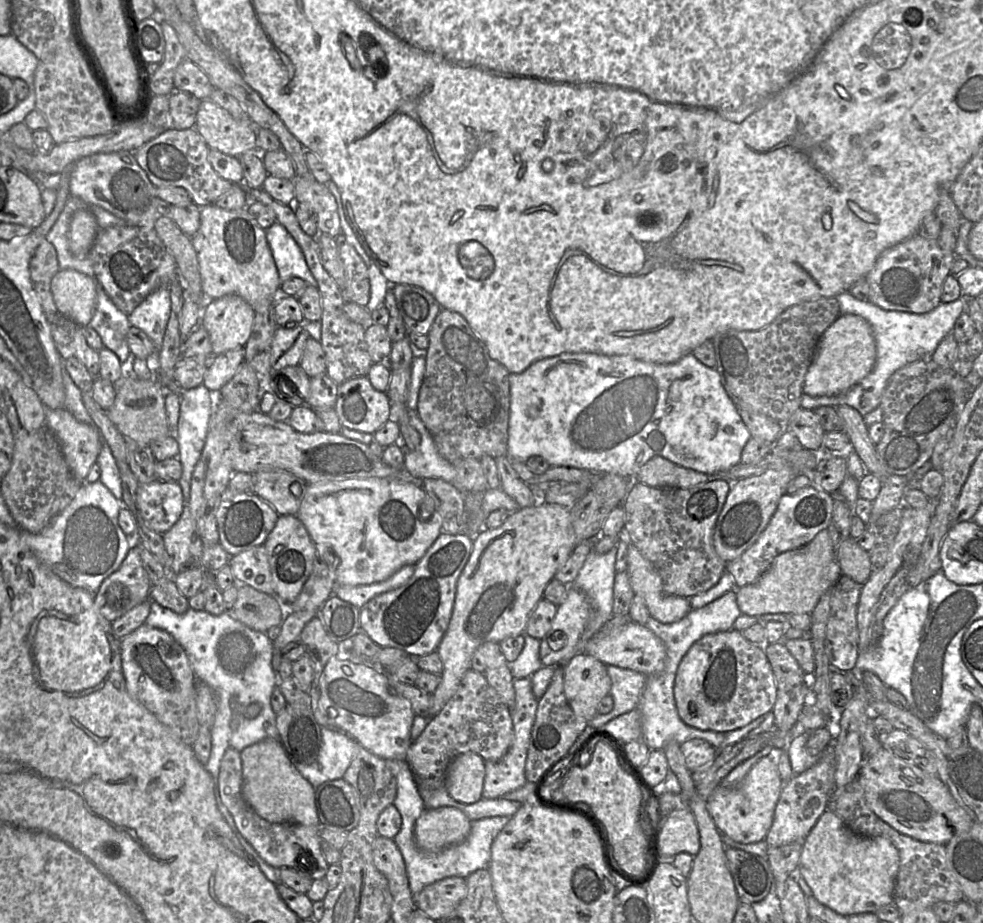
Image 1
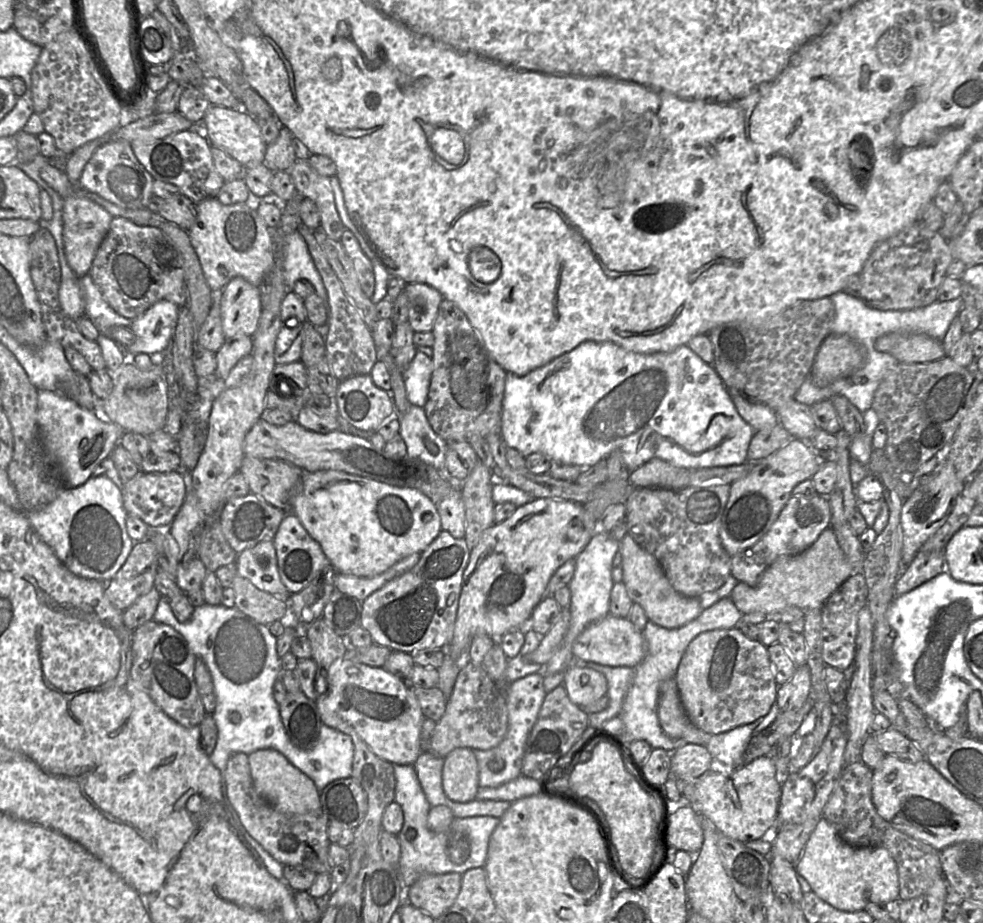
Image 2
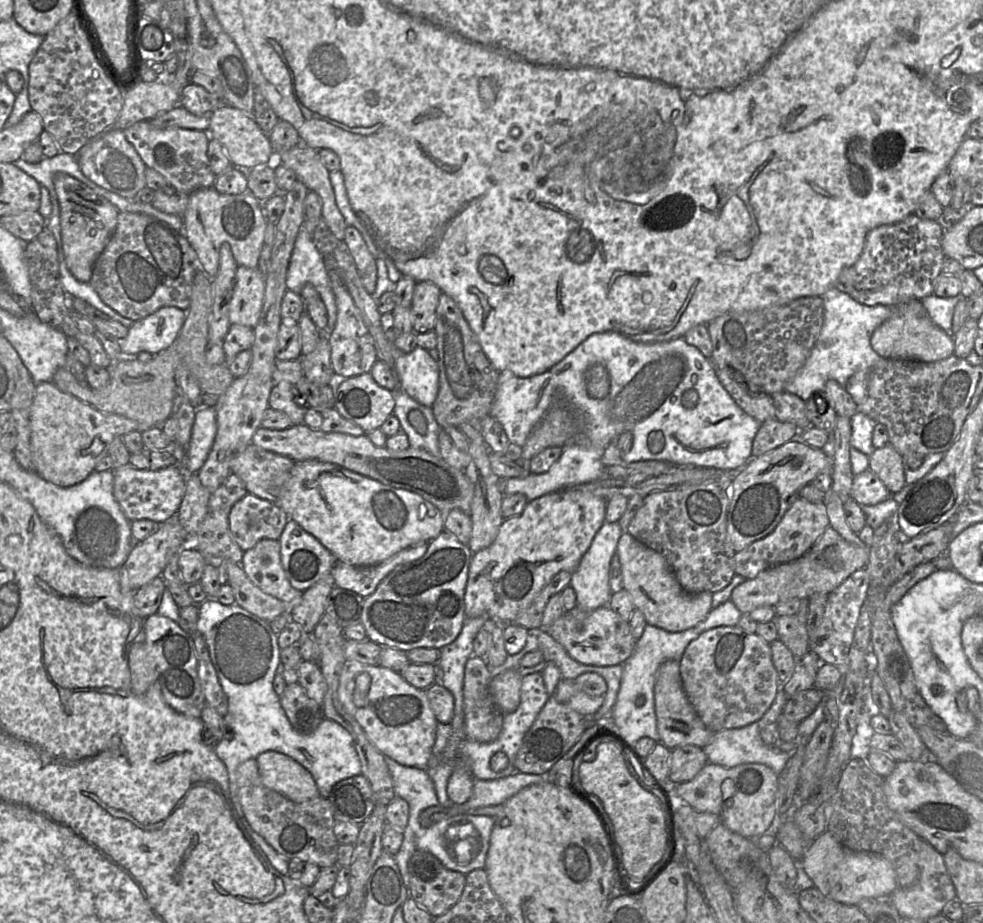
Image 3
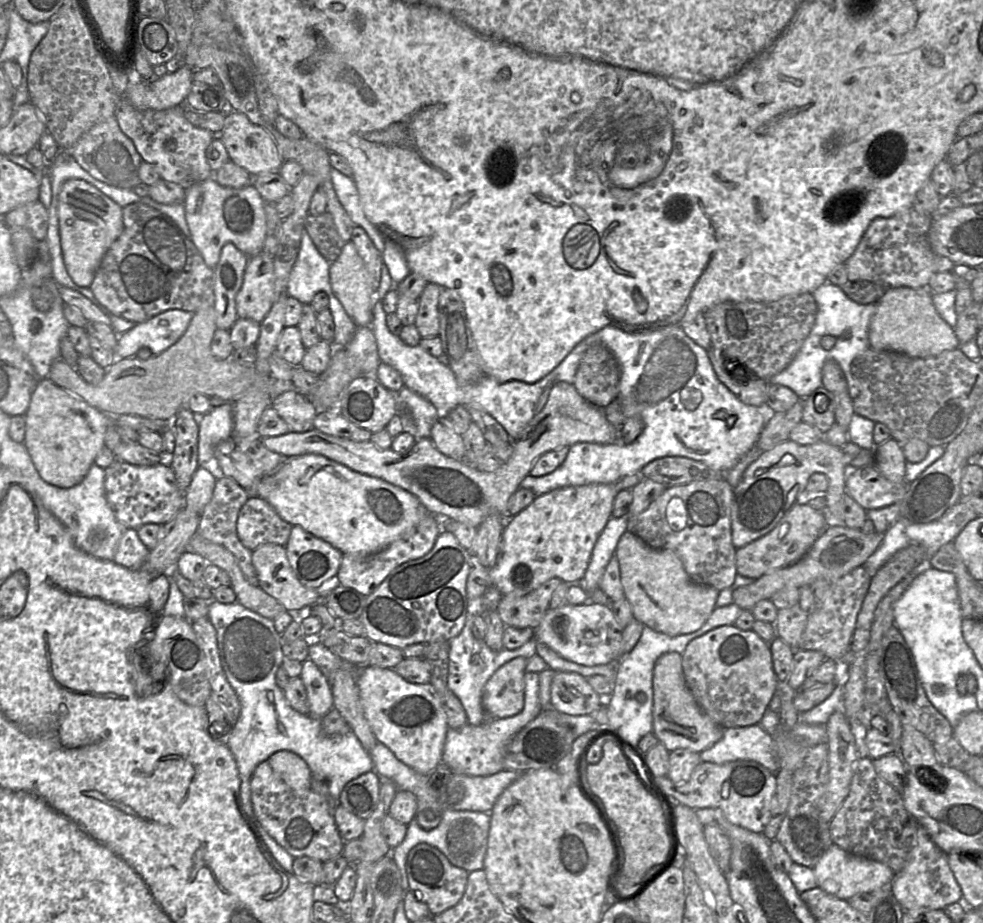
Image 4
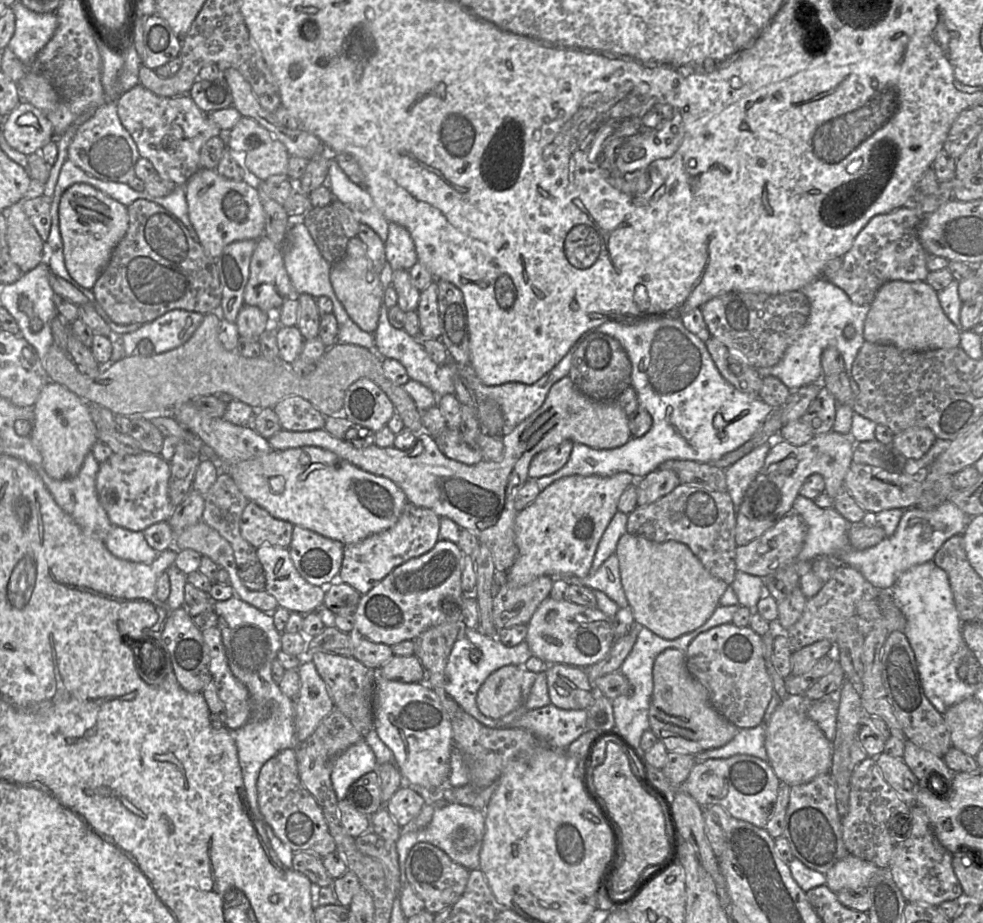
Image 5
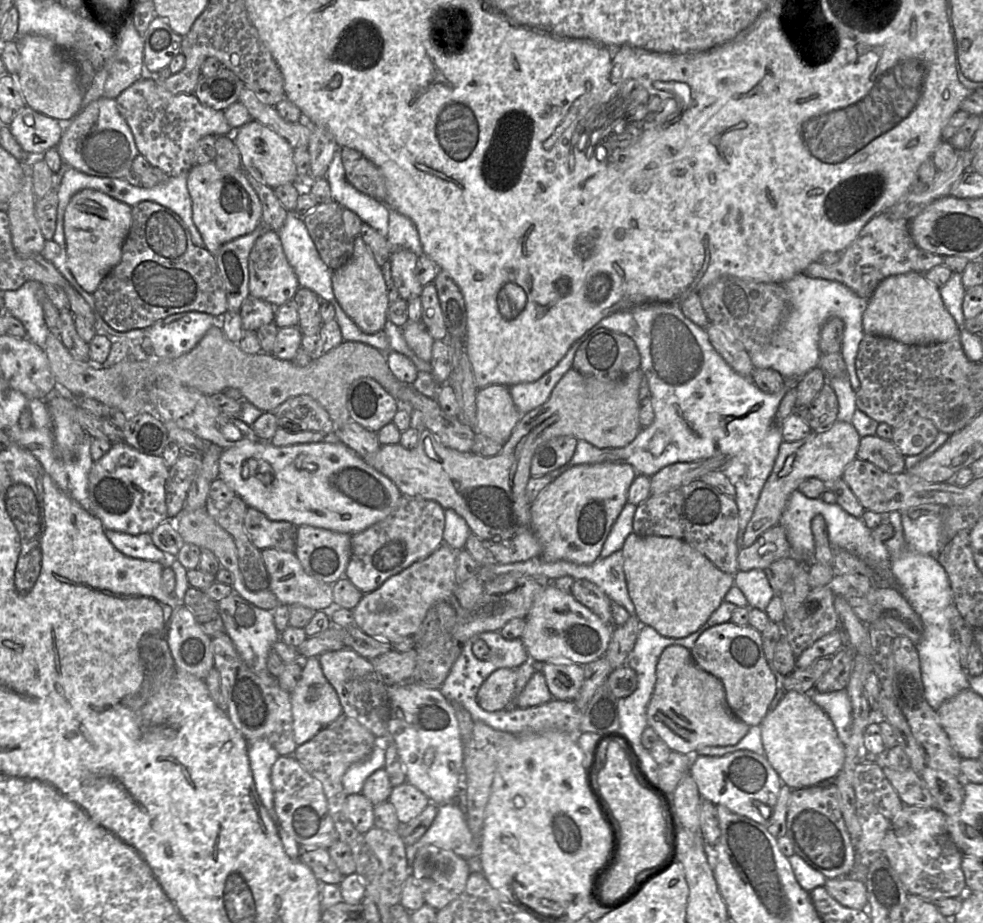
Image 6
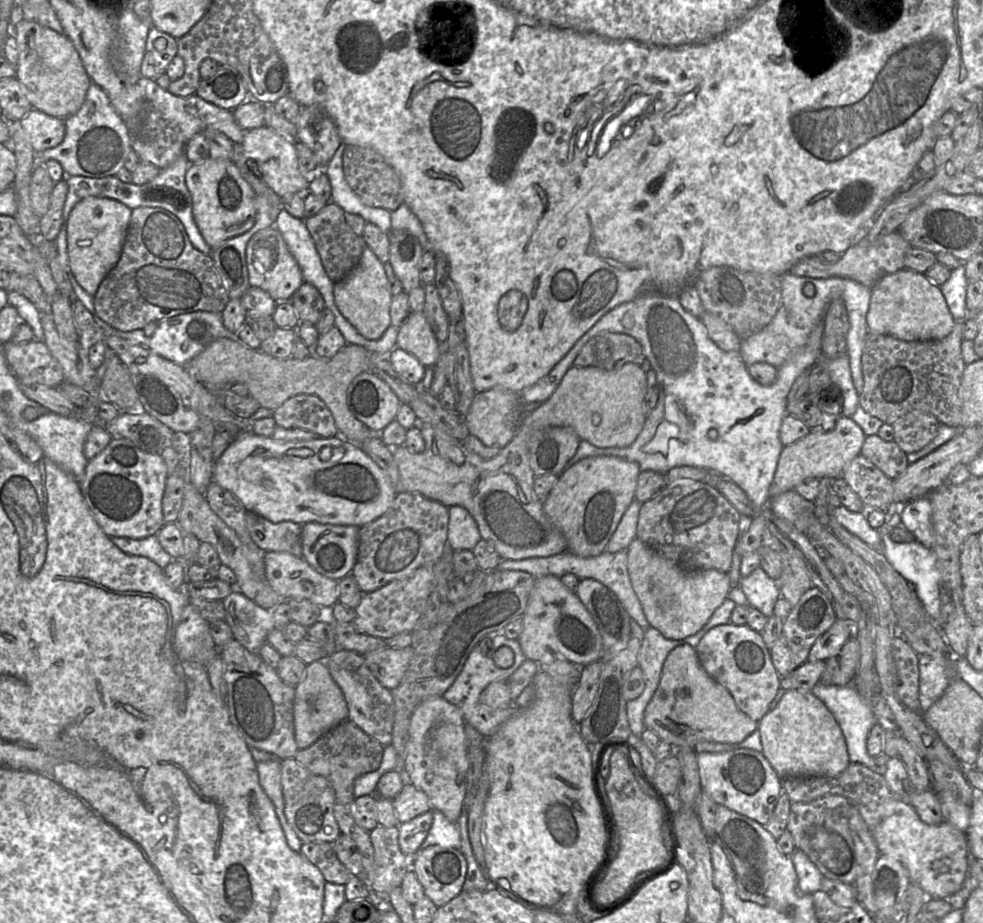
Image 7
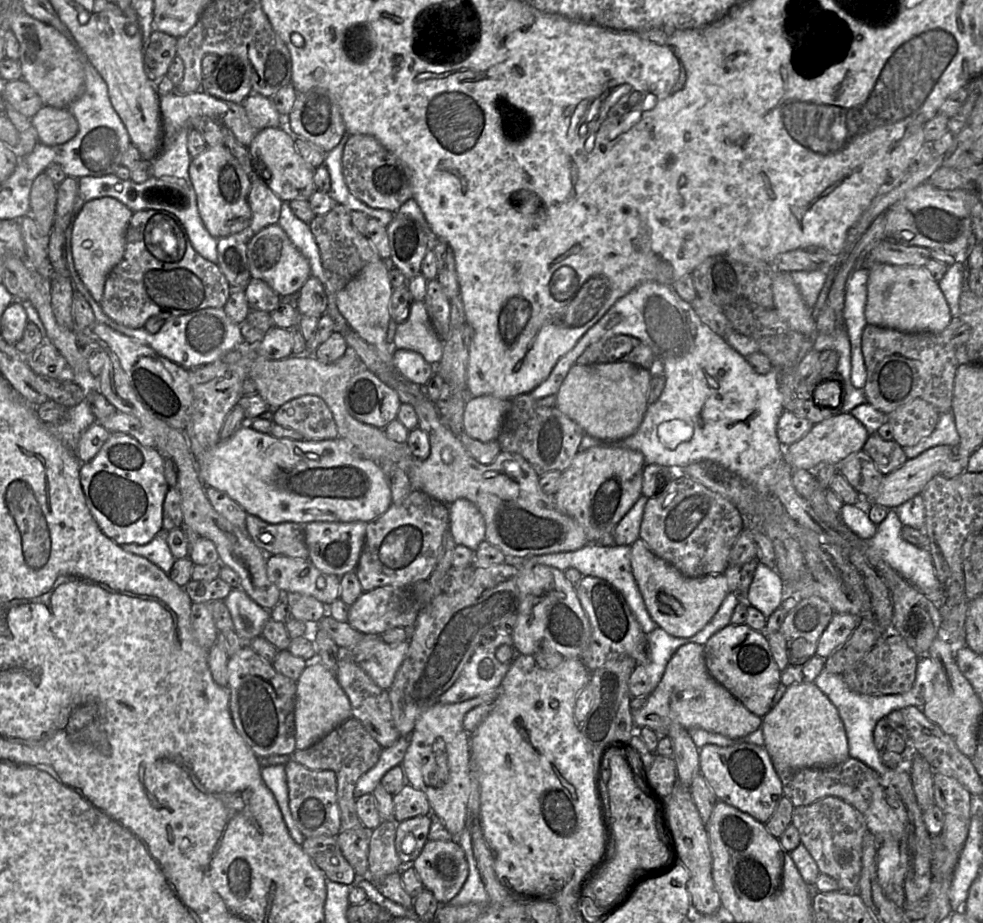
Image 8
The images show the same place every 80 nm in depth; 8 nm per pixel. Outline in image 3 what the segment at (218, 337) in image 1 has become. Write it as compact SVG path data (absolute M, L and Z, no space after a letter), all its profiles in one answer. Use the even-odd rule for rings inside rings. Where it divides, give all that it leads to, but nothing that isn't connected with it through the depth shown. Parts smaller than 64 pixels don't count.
M238 266L229 306L229 321L253 328L258 324L265 296L265 277L261 270Z

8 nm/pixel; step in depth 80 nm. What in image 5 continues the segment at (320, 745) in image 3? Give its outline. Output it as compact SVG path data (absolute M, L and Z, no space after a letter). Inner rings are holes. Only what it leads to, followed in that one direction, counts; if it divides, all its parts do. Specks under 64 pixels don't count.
M234 595L228 600L213 603L218 616L228 665L233 675L242 682L254 704L261 709L241 728L231 731L237 748L244 788L250 809L257 819L262 819L257 801L256 783L261 767L284 749L295 749L299 743L294 725L294 704L274 682L272 662L281 650L281 632L274 626L271 613L265 613ZM361 739L338 755L332 766L331 781L338 801L345 799L348 788L360 777L371 771L377 771L375 755Z

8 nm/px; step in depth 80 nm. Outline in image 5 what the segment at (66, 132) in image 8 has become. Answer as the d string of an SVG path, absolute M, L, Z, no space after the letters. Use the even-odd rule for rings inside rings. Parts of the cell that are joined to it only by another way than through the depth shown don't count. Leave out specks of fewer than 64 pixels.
M21 101L5 118L2 135L15 150L29 156L54 140L52 123L32 104Z

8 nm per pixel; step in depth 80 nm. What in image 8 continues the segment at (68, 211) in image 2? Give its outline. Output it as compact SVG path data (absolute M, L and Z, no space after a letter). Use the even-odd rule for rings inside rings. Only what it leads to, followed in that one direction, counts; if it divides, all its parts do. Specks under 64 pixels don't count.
M101 197L86 202L73 224L71 249L75 269L93 299L100 303L105 280L121 260L126 243L126 230L132 211L112 197Z

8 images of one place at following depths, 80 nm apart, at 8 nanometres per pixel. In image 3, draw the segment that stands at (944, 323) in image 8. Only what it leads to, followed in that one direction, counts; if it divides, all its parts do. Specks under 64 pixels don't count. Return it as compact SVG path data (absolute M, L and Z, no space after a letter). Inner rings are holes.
M912 299L896 306L892 317L878 326L870 339L873 350L884 358L935 362L954 354L954 338L929 317L922 301Z

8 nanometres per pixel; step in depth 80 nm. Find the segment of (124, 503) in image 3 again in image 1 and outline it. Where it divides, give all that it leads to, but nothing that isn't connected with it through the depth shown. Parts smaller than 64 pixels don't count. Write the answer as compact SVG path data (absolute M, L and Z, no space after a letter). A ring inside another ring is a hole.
M156 479L140 484L137 490L137 508L145 524L152 531L164 534L179 520L185 507L178 482Z

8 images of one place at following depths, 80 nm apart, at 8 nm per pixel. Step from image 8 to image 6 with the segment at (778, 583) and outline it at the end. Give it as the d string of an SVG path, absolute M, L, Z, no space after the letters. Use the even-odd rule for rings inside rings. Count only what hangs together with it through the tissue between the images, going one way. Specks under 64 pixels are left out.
M763 570L737 571L734 574L734 586L745 596L748 607L765 611L770 600L776 595Z

